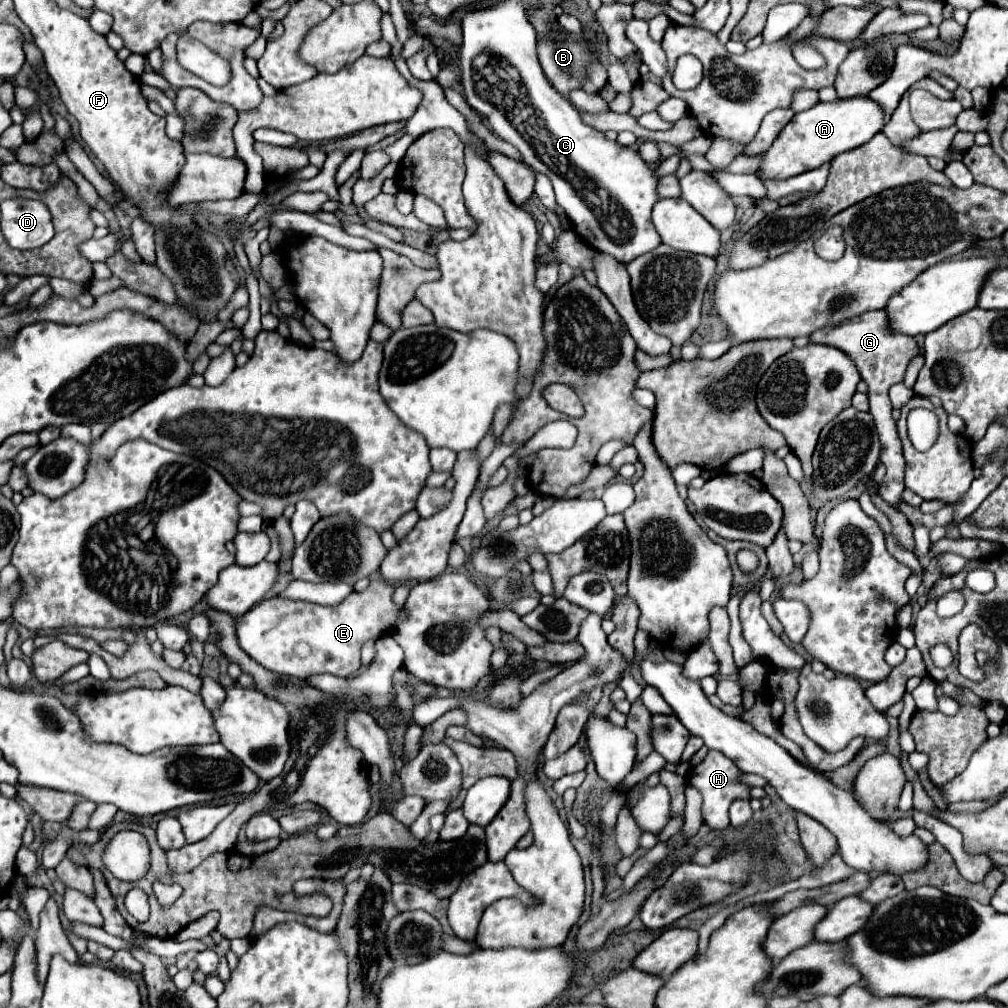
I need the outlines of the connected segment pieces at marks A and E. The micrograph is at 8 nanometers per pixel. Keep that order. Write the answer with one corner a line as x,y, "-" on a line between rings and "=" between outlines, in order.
868,97
850,99
850,101
834,101
834,103
818,103
808,111
796,113
792,121
780,131
780,135
774,139
768,151
760,153
762,161
756,171
762,181
770,179
788,179
794,175
800,175
804,171
822,167
824,163
830,163
836,155
846,153
850,149
856,149
870,141
888,121
886,113
874,105
=
378,577
378,579
372,579
370,585
362,593
352,591
338,605
316,605
308,601
288,601
280,597
270,597
270,599
260,601
256,607
252,607
246,615
240,617
240,621
236,623
238,643
256,663
260,663
262,667
278,675
292,675
292,677
308,679
318,673
332,673
338,677
348,677
360,669
362,645
370,639
392,633
406,619
406,609
398,607
392,595
394,595
394,585

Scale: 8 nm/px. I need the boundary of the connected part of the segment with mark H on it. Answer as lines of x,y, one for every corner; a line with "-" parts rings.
708,751
706,759
700,765
692,767
688,779
690,779
692,787
696,787
702,793
702,797
704,797
702,817
704,817
704,823
712,831
722,831
722,829
726,829
730,825
728,823
728,807
732,805
732,801
750,799
750,785
740,781
740,777
742,777
742,771
734,765
734,761
730,761
720,751

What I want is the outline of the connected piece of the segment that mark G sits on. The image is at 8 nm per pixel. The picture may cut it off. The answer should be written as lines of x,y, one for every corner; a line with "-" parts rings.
868,311
862,313
858,317
846,319
838,325
832,327
824,327
818,329
810,335
812,343
820,343
820,345
830,345
840,349
842,353
846,353
854,365
858,367
860,377
866,381
868,385
868,401
870,401
870,413
874,417
878,435
880,435
880,443
882,443
882,455
880,461
886,465
886,477
882,479
880,487
878,487
878,495
894,509
898,509
900,501
902,501
902,491
904,487
904,455
902,455
902,443
896,431
896,421
892,417
892,403
888,399
888,389
896,383
900,383
904,379
904,371
908,361
918,355
918,345
914,341
914,337
908,335
898,335
892,333
892,329
888,327
886,321
886,313
884,311

